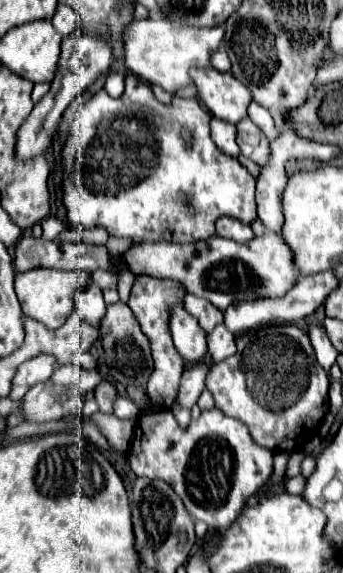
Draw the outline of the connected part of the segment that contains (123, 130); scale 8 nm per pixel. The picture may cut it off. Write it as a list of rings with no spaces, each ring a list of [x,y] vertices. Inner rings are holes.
[[[102,88],[85,104],[81,95],[75,97],[67,109],[74,119],[62,147],[62,203],[68,211],[68,223],[72,227],[102,227],[110,237],[130,239],[132,245],[148,241],[196,243],[214,235],[214,223],[222,215],[232,215],[242,223],[252,223],[256,219],[256,181],[238,159],[232,159],[212,143],[208,127],[210,115],[198,99],[174,97],[170,107],[160,105],[160,111],[154,113],[136,102],[126,102],[121,97],[112,98]],[[182,127],[194,131],[194,141],[190,147],[178,137]],[[178,193],[190,195],[190,201],[196,207],[194,215],[178,207]]]

